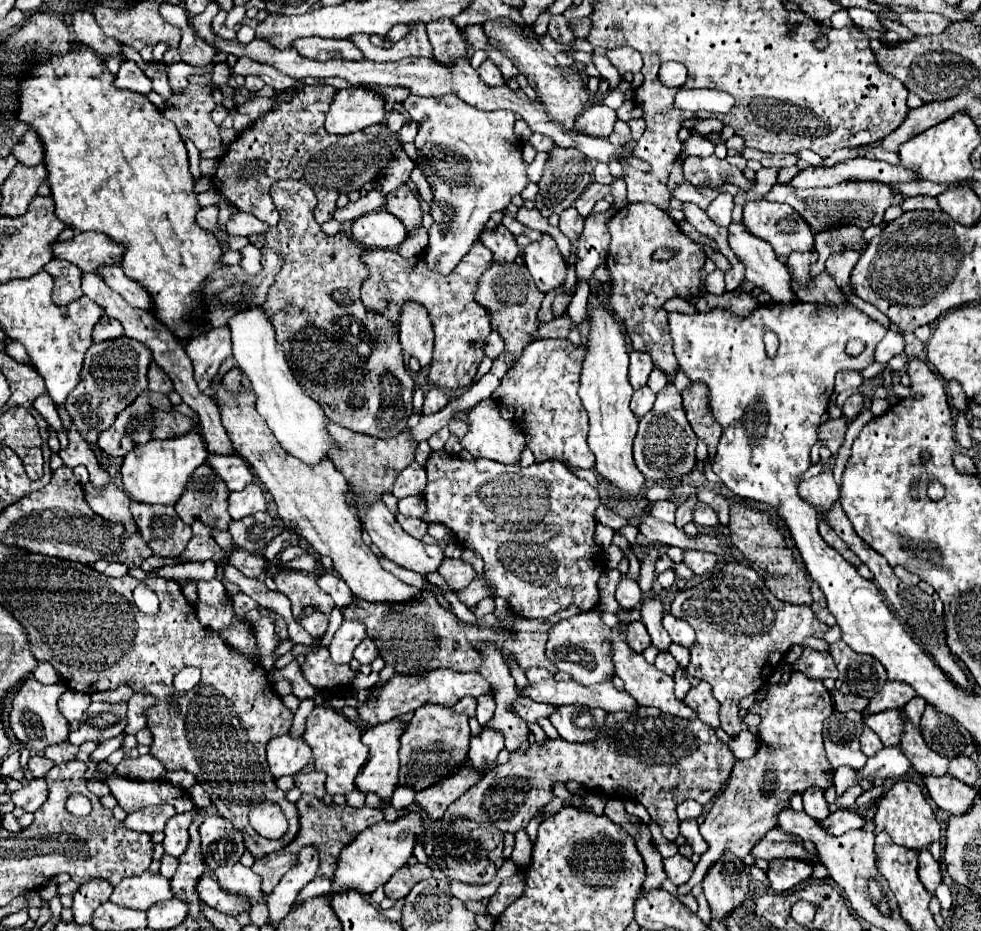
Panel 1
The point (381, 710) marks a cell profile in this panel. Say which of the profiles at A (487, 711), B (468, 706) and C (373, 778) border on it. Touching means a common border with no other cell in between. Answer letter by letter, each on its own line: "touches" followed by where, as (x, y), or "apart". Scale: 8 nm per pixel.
A: touches (485, 694)
B: touches (463, 697)
C: touches (381, 723)

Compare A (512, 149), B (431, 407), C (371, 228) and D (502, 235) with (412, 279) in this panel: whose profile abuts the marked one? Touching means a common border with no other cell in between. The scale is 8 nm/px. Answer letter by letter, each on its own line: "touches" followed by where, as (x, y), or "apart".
A: touches (454, 266)
B: touches (442, 388)
C: touches (381, 248)
D: touches (487, 248)

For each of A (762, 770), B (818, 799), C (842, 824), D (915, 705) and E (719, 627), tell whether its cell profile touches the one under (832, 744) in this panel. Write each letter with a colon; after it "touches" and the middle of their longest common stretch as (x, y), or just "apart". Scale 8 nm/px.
A: touches (823, 741)
B: apart
C: apart
D: apart
E: apart

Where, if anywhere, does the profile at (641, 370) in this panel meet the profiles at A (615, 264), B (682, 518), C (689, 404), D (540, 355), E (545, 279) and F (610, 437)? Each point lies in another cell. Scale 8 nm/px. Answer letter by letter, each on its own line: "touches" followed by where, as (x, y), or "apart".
A: touches (646, 353)
B: apart
C: apart
D: apart
E: apart
F: touches (628, 373)

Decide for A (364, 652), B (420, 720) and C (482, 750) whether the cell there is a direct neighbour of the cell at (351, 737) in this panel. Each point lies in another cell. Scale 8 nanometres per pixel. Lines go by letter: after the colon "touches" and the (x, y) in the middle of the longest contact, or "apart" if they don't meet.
A: apart
B: apart
C: apart

